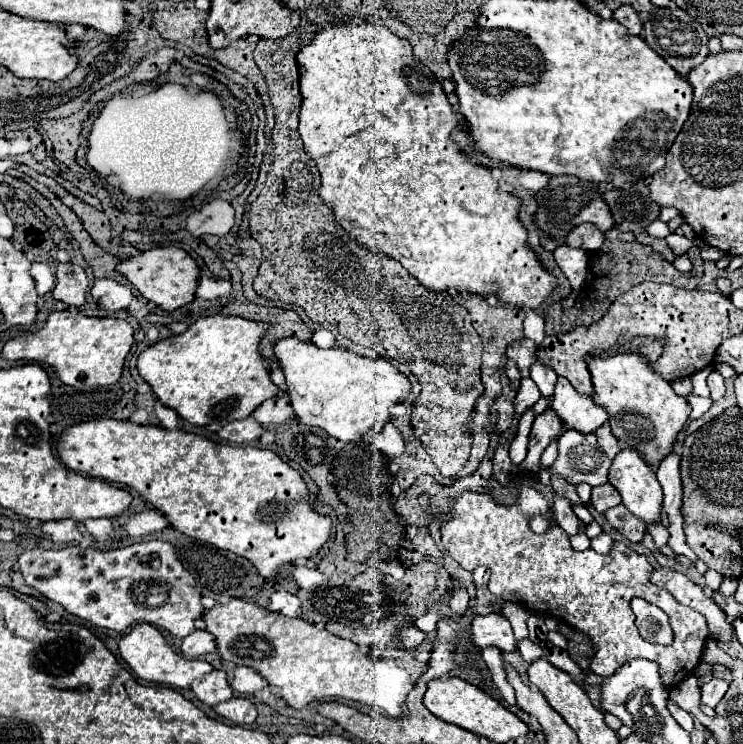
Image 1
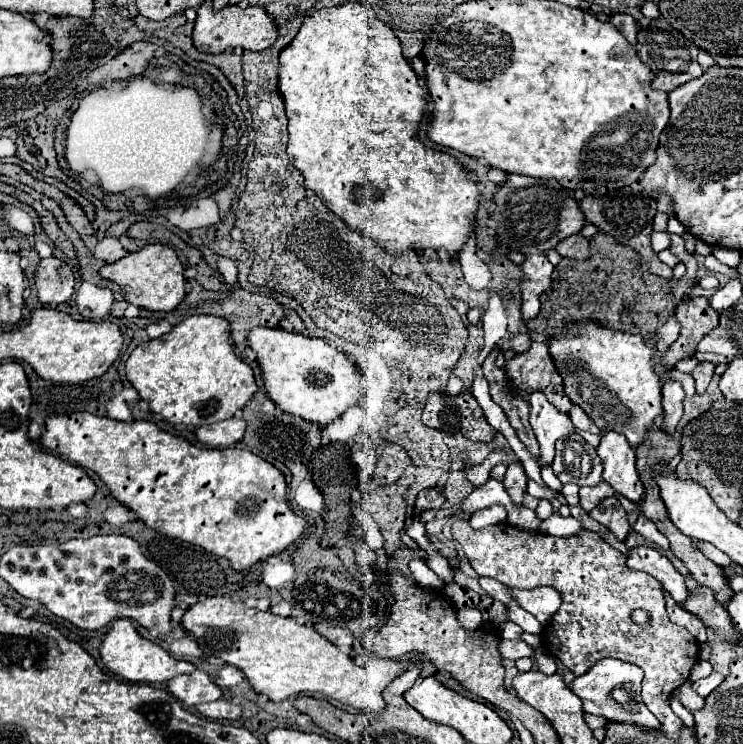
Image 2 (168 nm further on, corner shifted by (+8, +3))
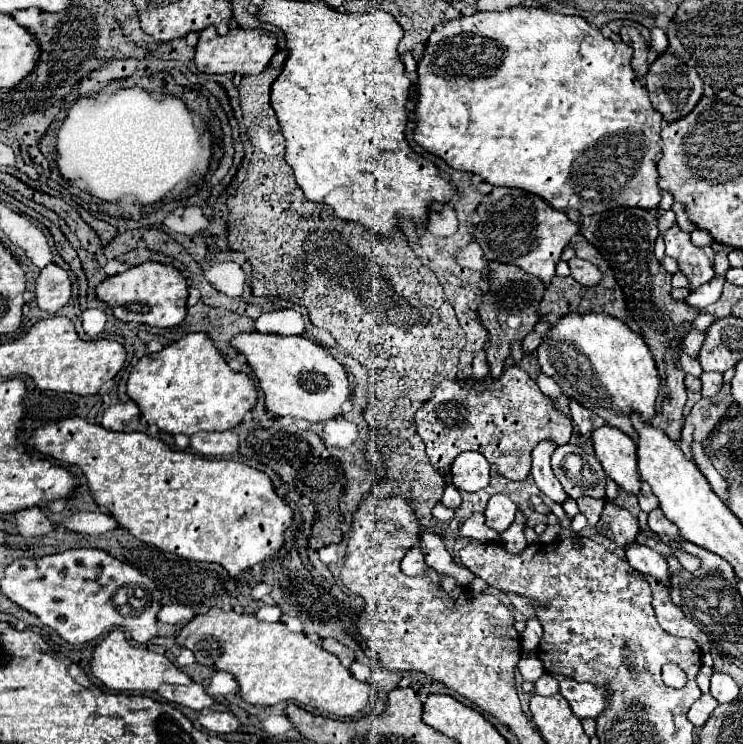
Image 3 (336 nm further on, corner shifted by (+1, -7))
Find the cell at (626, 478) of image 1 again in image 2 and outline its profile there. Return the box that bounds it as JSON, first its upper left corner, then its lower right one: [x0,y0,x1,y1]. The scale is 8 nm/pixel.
[596,432,644,502]

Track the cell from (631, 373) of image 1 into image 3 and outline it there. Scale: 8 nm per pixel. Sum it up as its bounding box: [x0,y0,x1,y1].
[537,312,661,440]

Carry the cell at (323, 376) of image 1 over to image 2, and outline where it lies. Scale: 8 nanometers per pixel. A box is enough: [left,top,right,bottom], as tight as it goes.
[248,326,360,426]

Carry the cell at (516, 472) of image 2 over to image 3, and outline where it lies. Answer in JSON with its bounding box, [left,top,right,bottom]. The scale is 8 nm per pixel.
[501,510,527,554]

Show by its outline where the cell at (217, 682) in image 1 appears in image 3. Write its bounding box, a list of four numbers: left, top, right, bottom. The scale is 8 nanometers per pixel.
[157,684,215,712]

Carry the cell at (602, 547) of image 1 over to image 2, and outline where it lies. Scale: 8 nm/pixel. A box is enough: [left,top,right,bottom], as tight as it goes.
[540,512,582,536]

